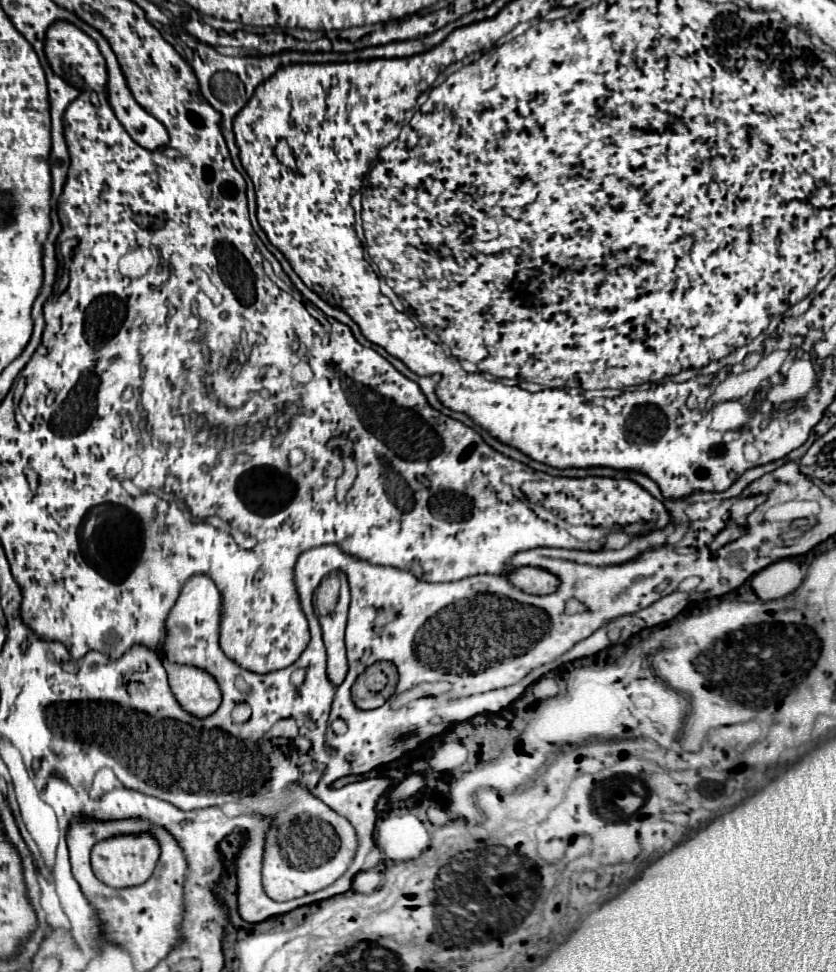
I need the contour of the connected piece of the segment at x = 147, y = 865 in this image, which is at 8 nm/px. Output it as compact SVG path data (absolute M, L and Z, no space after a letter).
M120 835L100 841L92 849L92 869L94 875L110 887L134 887L142 885L154 871L158 861L158 843L152 835Z

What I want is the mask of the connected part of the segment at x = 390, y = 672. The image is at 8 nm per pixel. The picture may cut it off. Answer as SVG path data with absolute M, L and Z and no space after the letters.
M392 663L368 667L366 681L356 681L356 685L352 687L352 697L358 699L354 701L354 705L364 707L364 709L380 707L380 701L390 699L390 689L394 693L396 683L398 683L398 673Z

